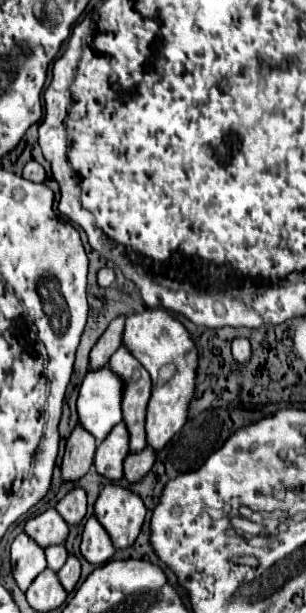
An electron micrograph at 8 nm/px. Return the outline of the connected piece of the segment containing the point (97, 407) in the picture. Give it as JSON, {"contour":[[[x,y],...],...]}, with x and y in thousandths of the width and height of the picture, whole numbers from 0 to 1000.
{"contour":[[[359,597],[288,604],[255,646],[255,688],[314,715],[320,724],[386,688],[399,688],[399,620],[359,607]]]}

